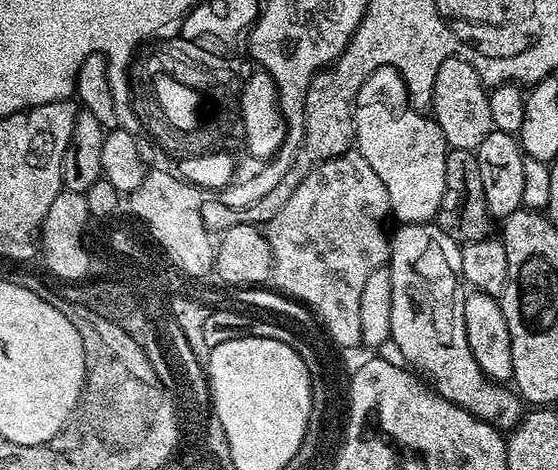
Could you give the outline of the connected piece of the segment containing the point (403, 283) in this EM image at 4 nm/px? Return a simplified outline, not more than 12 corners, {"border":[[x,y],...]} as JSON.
{"border":[[435,221],[389,239],[390,339],[441,397],[495,427],[518,394],[465,337],[460,244]]}

